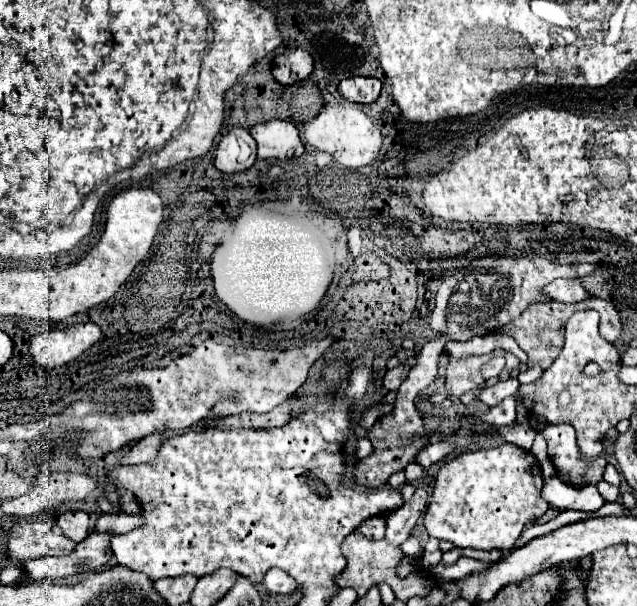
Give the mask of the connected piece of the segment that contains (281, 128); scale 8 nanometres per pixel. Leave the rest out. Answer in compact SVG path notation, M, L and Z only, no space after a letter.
M268 120L250 128L258 144L258 158L286 158L288 150L302 154L304 146L300 142L298 130L292 122L286 120Z

